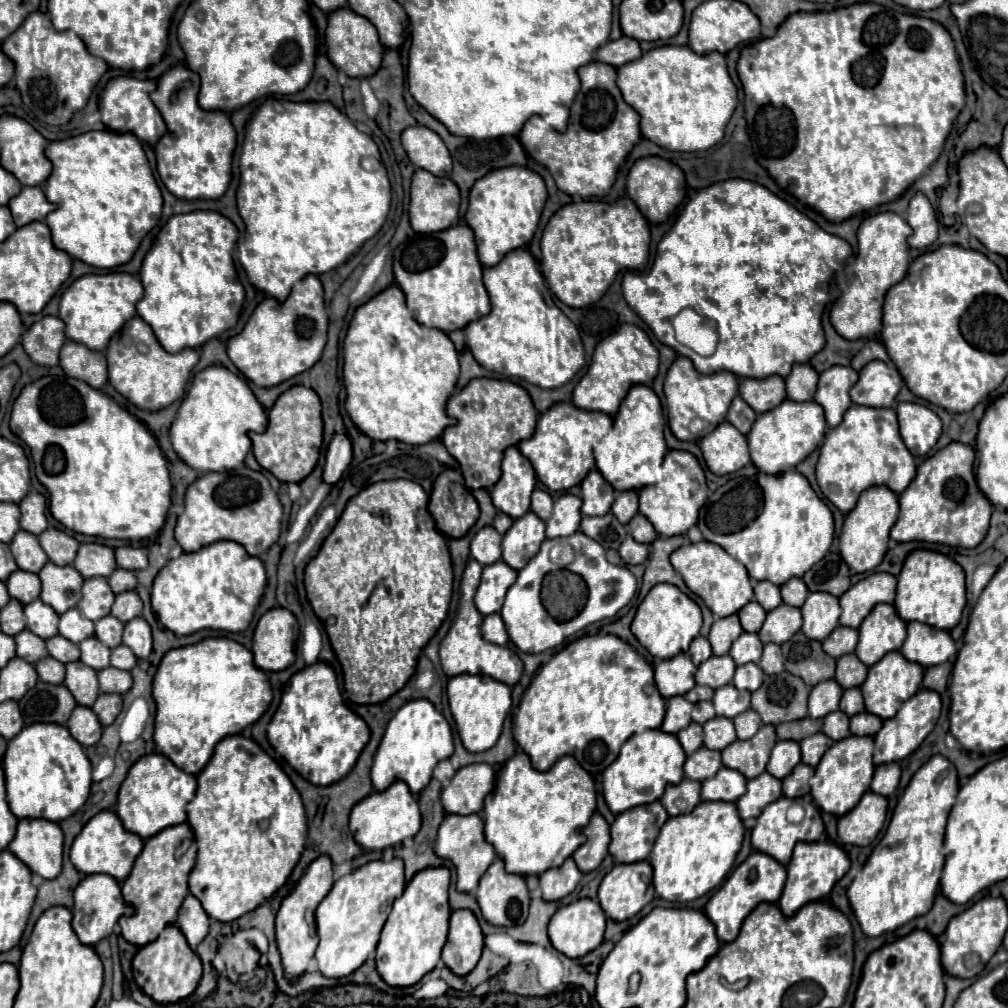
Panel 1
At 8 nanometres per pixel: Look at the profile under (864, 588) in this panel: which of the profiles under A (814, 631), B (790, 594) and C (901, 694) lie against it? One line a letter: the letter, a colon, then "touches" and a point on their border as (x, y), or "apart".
A: touches (840, 610)
B: apart
C: apart

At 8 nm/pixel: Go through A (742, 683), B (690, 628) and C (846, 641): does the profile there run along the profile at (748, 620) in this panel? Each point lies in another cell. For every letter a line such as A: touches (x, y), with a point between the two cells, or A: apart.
A: apart
B: apart
C: apart

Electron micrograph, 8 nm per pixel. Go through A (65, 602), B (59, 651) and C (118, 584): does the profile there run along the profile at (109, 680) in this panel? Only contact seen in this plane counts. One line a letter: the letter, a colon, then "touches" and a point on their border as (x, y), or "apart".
A: apart
B: apart
C: apart

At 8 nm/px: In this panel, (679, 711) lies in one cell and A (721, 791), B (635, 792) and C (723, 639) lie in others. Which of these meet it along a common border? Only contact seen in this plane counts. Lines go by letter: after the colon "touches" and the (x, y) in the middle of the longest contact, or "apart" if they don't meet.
A: apart
B: touches (667, 732)
C: apart

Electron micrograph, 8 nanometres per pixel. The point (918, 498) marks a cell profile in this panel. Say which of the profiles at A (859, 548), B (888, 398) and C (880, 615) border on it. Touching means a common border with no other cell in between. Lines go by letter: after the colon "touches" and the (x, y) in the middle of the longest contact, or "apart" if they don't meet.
A: touches (896, 518)
B: apart
C: apart

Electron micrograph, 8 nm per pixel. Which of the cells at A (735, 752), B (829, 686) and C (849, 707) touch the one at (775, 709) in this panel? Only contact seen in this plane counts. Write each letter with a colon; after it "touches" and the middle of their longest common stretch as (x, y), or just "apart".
A: touches (769, 724)
B: touches (807, 702)
C: apart

